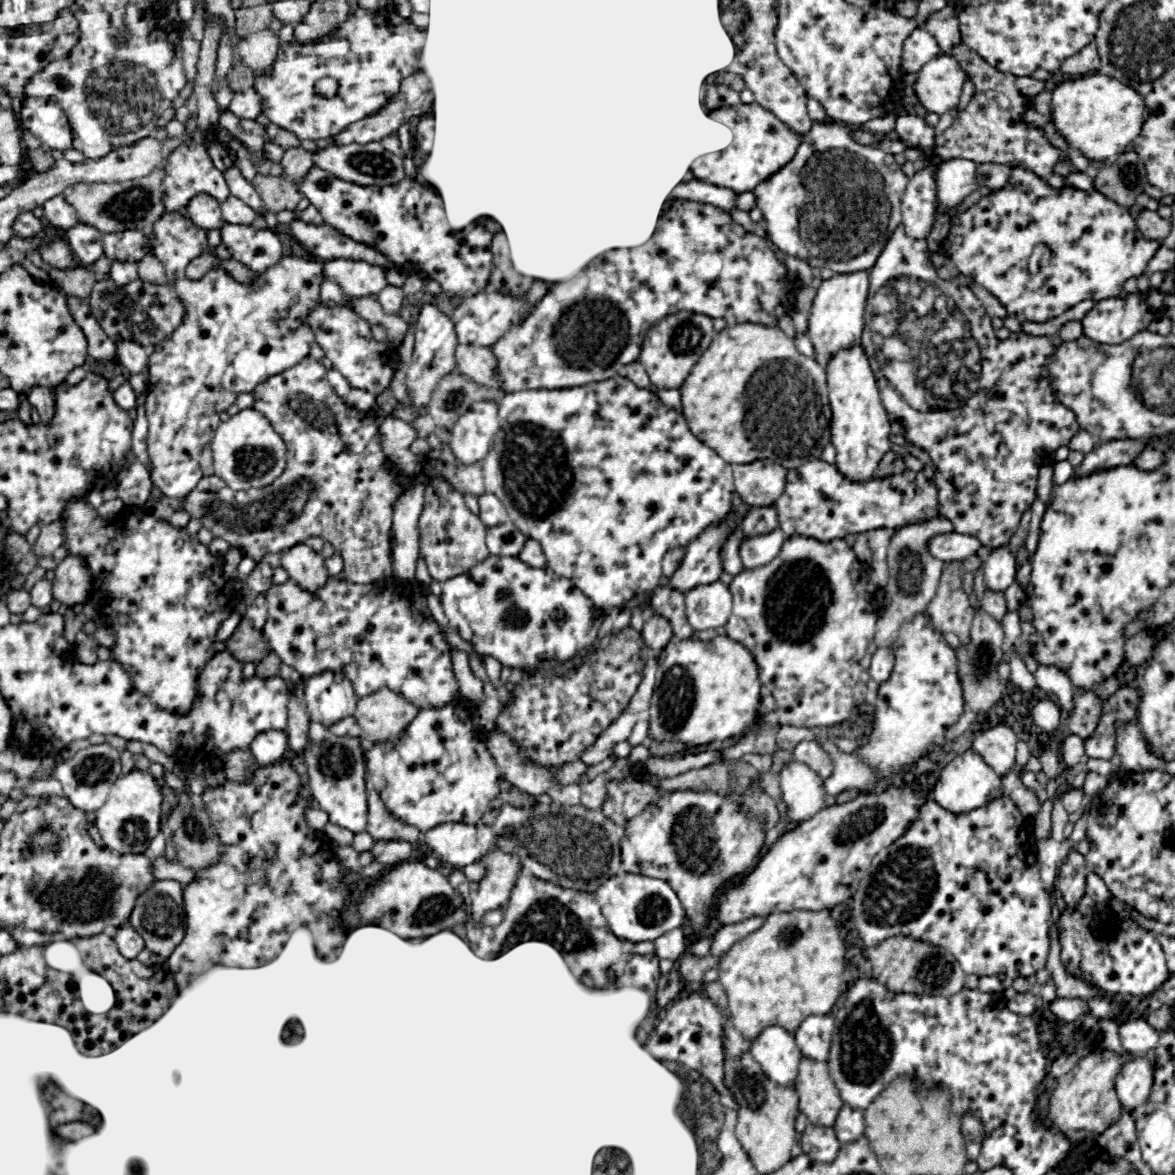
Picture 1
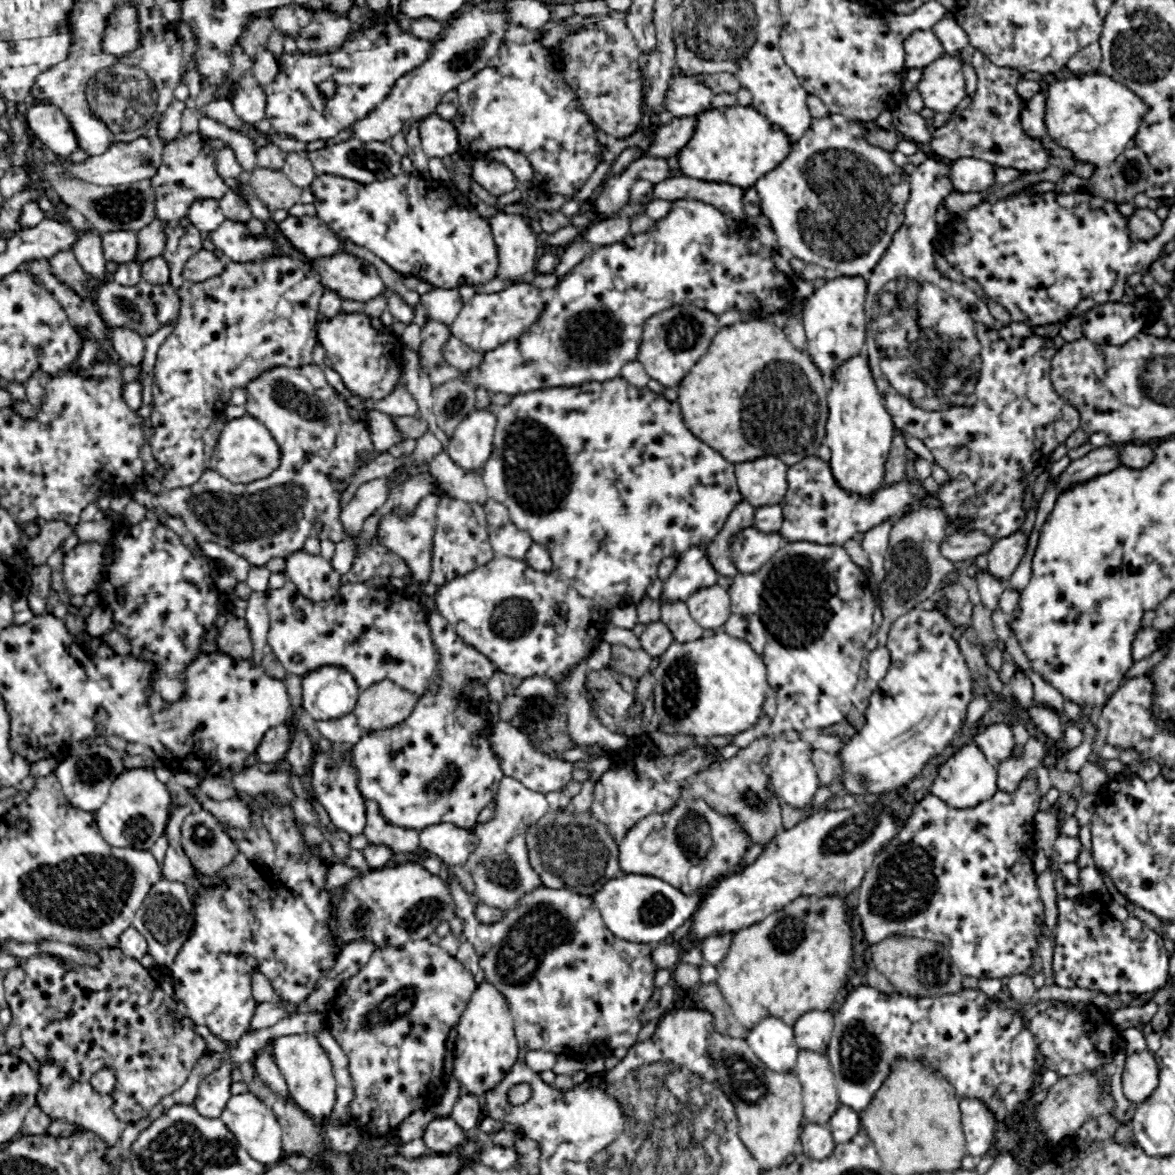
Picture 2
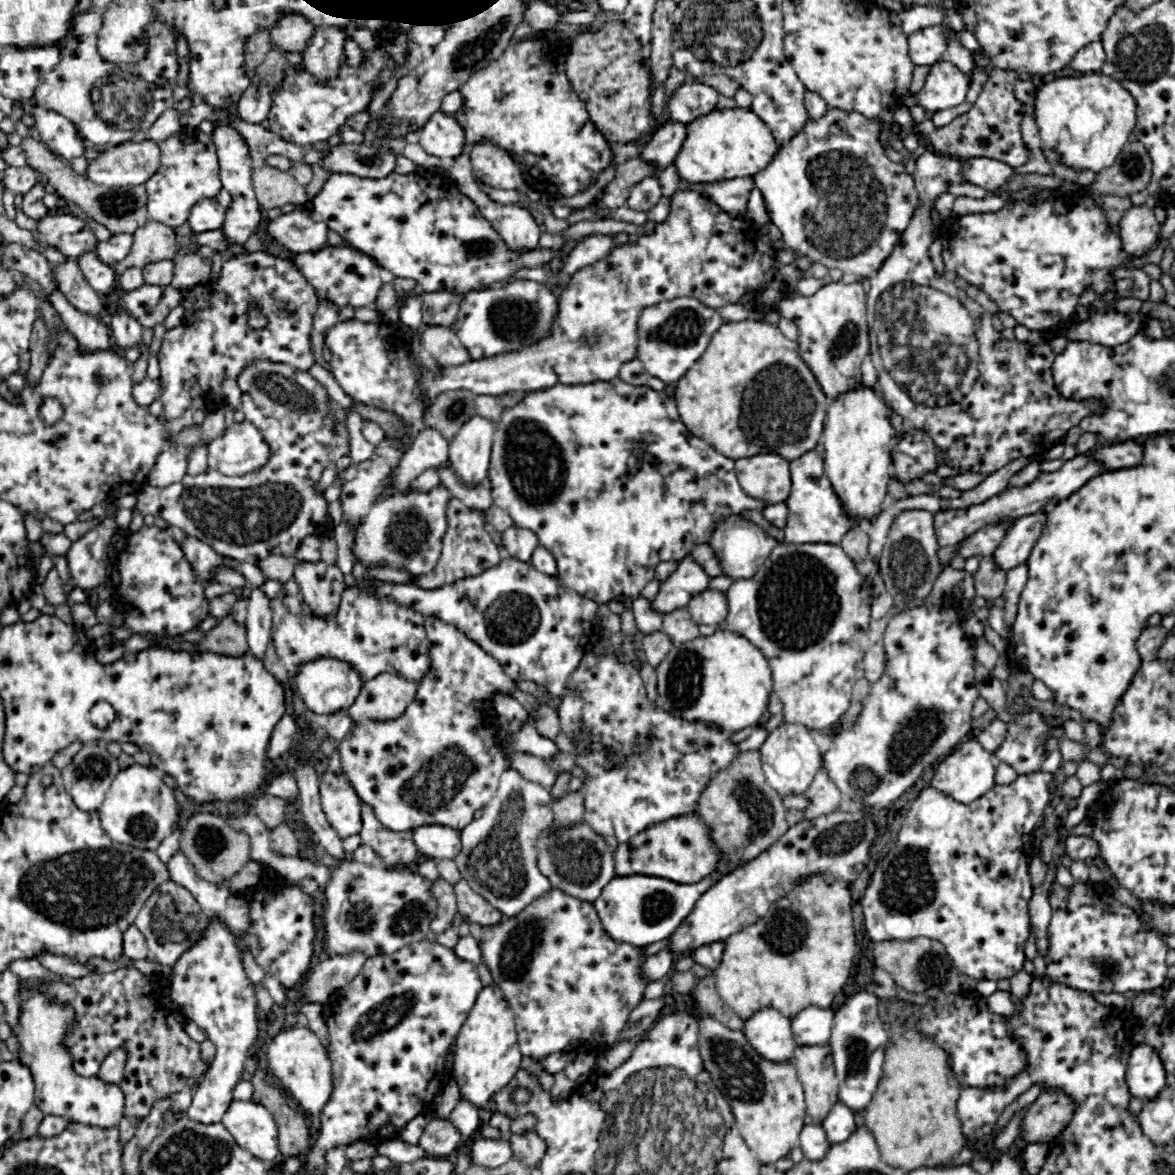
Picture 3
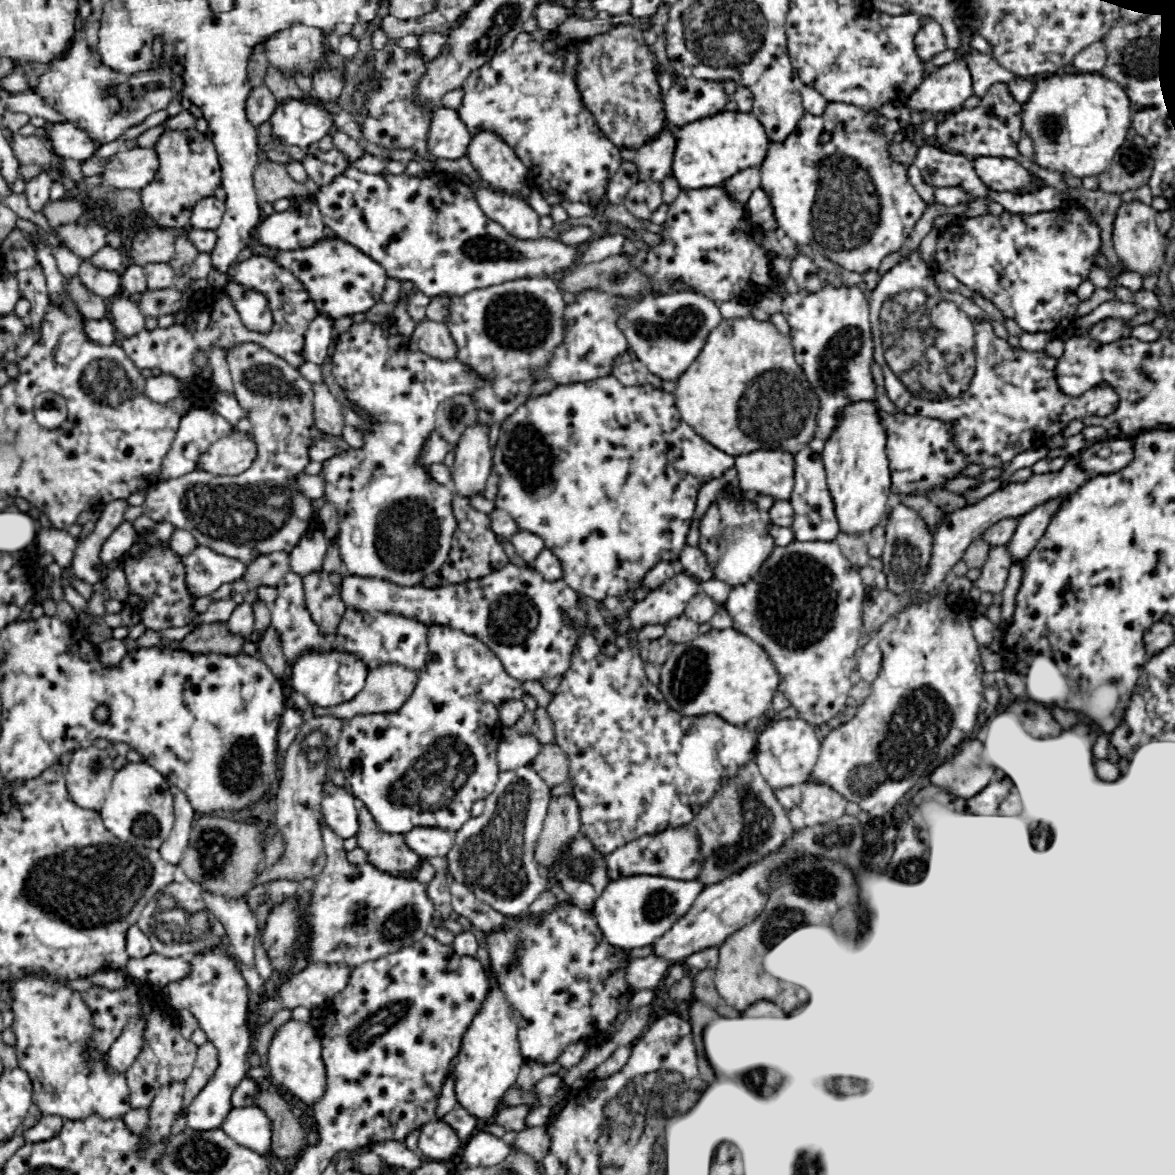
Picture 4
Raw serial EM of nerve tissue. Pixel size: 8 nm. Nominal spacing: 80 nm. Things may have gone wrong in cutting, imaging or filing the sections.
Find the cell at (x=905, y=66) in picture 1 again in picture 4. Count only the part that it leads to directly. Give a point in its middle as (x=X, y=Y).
(x=930, y=40)

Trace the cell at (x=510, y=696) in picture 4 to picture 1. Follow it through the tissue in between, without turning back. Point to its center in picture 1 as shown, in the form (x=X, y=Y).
(x=439, y=771)

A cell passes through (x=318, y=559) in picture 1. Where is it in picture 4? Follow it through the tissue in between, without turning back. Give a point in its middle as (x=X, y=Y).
(x=323, y=591)

